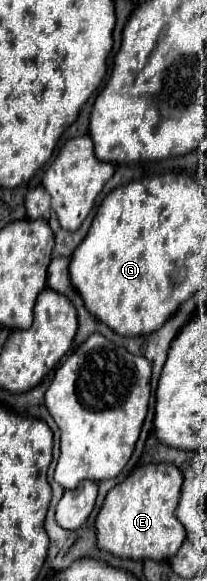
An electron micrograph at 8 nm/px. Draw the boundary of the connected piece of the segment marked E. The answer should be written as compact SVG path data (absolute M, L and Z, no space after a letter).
M150 463L134 469L134 473L118 483L106 497L98 517L96 535L98 549L122 557L122 559L152 559L168 561L178 553L182 541L186 539L186 529L176 517L176 507L180 499L182 473L168 463Z

